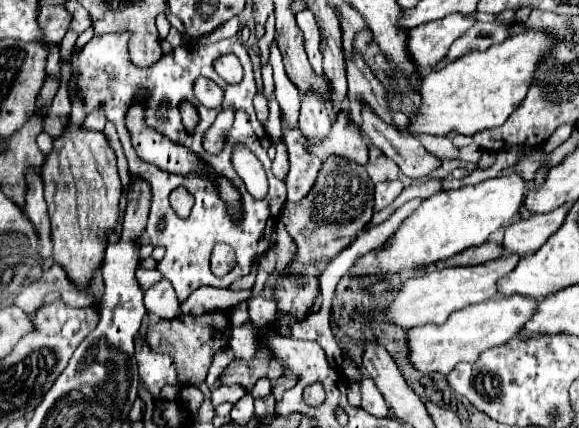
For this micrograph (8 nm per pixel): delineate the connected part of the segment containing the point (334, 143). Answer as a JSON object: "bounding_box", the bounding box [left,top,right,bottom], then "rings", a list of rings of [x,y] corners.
{"bounding_box":[306,109,368,167],"rings":[[[342,109],[338,113],[338,119],[334,121],[328,139],[314,145],[312,139],[306,137],[306,143],[310,145],[312,153],[318,155],[320,159],[326,159],[328,155],[336,155],[336,157],[352,159],[362,167],[366,167],[368,163],[368,147],[364,139],[358,135],[358,131],[352,127],[352,121],[348,119],[348,109]]]}

